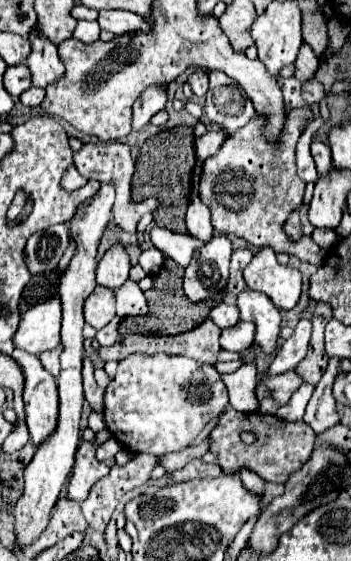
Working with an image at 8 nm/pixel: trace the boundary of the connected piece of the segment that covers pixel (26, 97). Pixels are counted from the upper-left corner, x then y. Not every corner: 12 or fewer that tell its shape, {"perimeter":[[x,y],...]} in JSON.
{"perimeter":[[30,87],[20,95],[26,107],[38,107],[44,89]]}

